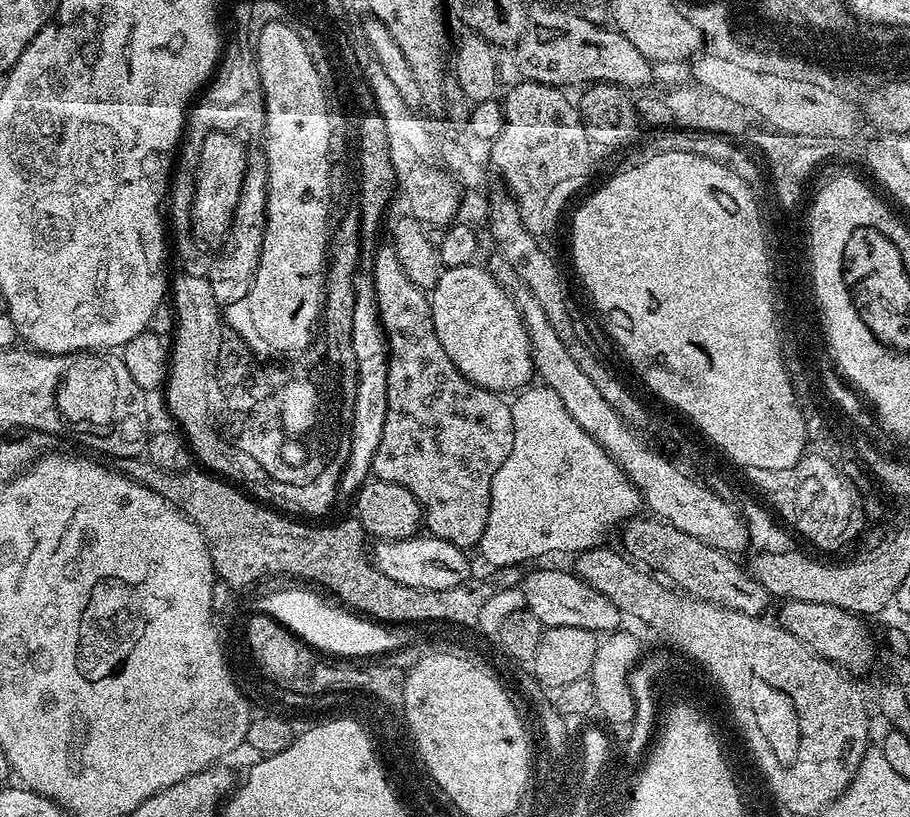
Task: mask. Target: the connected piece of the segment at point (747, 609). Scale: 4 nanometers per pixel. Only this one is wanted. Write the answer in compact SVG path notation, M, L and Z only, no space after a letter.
M633 518L622 528L625 548L623 551L633 561L655 570L661 577L671 581L679 591L693 596L696 600L717 604L720 608L729 608L747 616L764 614L763 611L770 603L768 591L752 577L751 571L745 565L743 568L742 565L735 564L727 551L691 537L690 534L683 533L662 519L640 519Z

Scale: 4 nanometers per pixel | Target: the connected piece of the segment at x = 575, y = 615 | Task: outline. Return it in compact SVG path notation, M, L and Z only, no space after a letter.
M536 568L522 584L524 602L532 611L534 618L542 622L545 628L554 626L578 626L597 634L615 632L621 627L622 613L606 594L598 594L594 586L580 579L575 571L563 572L560 568Z

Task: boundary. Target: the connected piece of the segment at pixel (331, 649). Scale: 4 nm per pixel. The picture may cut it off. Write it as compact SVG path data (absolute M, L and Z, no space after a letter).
M296 587L300 588L284 588L281 592L272 592L262 597L259 611L265 616L274 617L279 624L285 624L294 635L325 654L336 658L380 658L395 653L400 648L399 644L408 640L404 633L407 631L403 627L385 626L343 607L339 607L336 612L328 612L328 608L324 608L328 600L323 595L315 596L304 589L307 587Z

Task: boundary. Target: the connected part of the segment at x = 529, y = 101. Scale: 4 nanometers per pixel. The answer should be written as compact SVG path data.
M521 79L502 96L504 109L504 129L498 138L491 141L492 164L500 171L502 179L508 183L507 191L515 200L526 230L537 238L544 238L547 232L556 228L568 199L583 186L592 172L593 145L590 143L584 123L580 117L580 109L563 96L565 94L554 85L539 84L529 79Z

